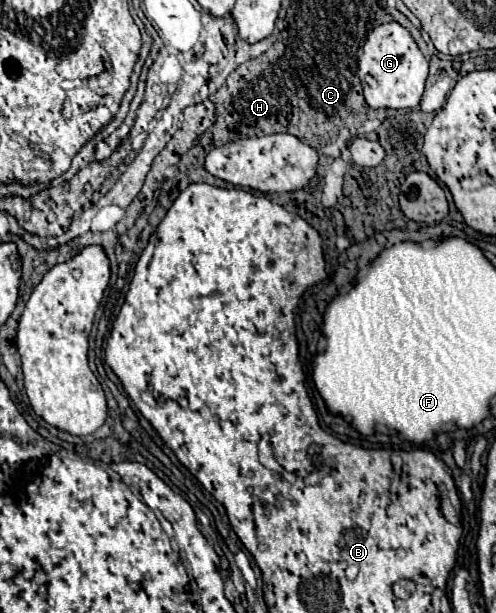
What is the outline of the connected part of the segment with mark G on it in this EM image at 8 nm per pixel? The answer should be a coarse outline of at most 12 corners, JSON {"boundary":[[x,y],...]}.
{"boundary":[[407,28],[369,32],[359,78],[371,108],[417,108],[429,62]]}

